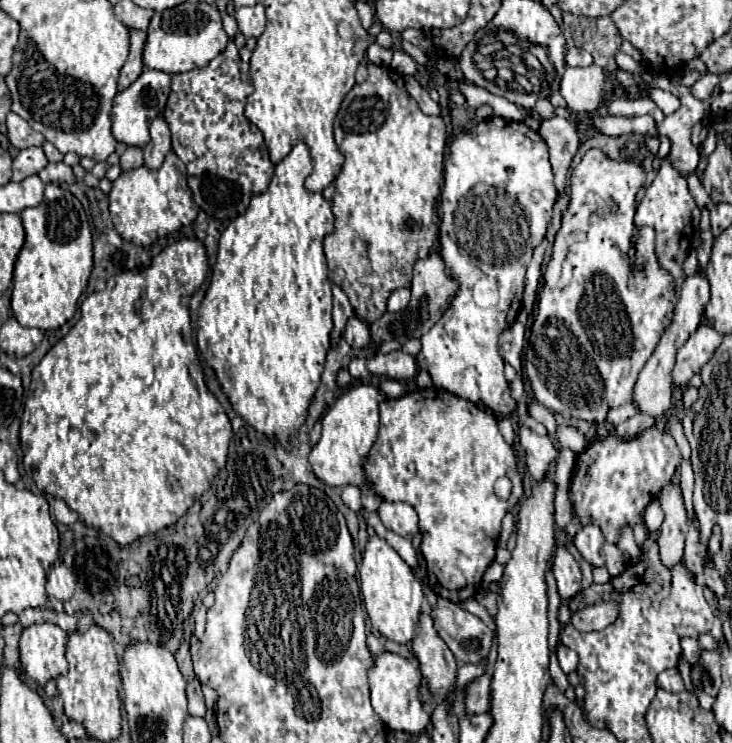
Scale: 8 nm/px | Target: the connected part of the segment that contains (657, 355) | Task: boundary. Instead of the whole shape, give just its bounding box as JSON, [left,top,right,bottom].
[633,271,709,419]

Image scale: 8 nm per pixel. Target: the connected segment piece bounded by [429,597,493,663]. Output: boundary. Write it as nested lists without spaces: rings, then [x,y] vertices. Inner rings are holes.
[[[443,597],[437,599],[437,607],[429,609],[429,613],[435,619],[437,633],[453,651],[455,659],[463,663],[477,663],[487,657],[493,635],[479,617]],[[443,609],[447,609],[447,613]]]

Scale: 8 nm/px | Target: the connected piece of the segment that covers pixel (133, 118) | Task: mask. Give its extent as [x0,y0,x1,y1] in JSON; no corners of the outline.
[111,69,171,147]

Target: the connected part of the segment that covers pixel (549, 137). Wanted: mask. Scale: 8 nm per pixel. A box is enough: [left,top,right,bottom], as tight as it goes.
[539,117,581,195]

